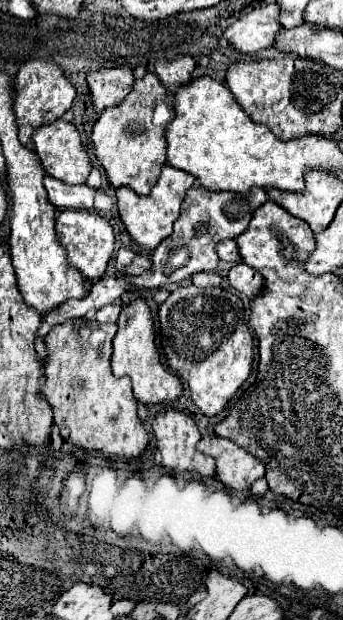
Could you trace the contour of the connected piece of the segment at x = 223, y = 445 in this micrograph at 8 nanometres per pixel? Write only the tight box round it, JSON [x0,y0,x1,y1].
[196,435,264,491]

